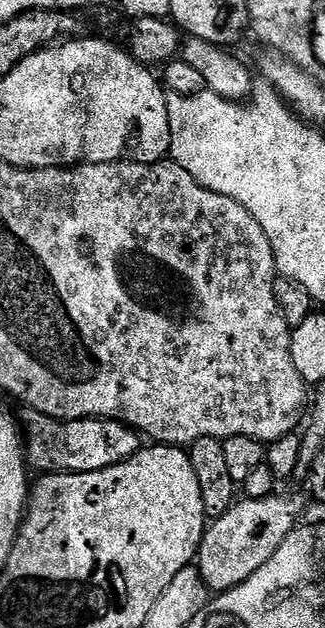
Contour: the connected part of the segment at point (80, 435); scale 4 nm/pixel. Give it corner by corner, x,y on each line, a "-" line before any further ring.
30,408
20,411
17,422
25,439
25,462
32,471
39,470
43,474
97,472
133,457
141,448
140,435
121,422
102,418
60,422

